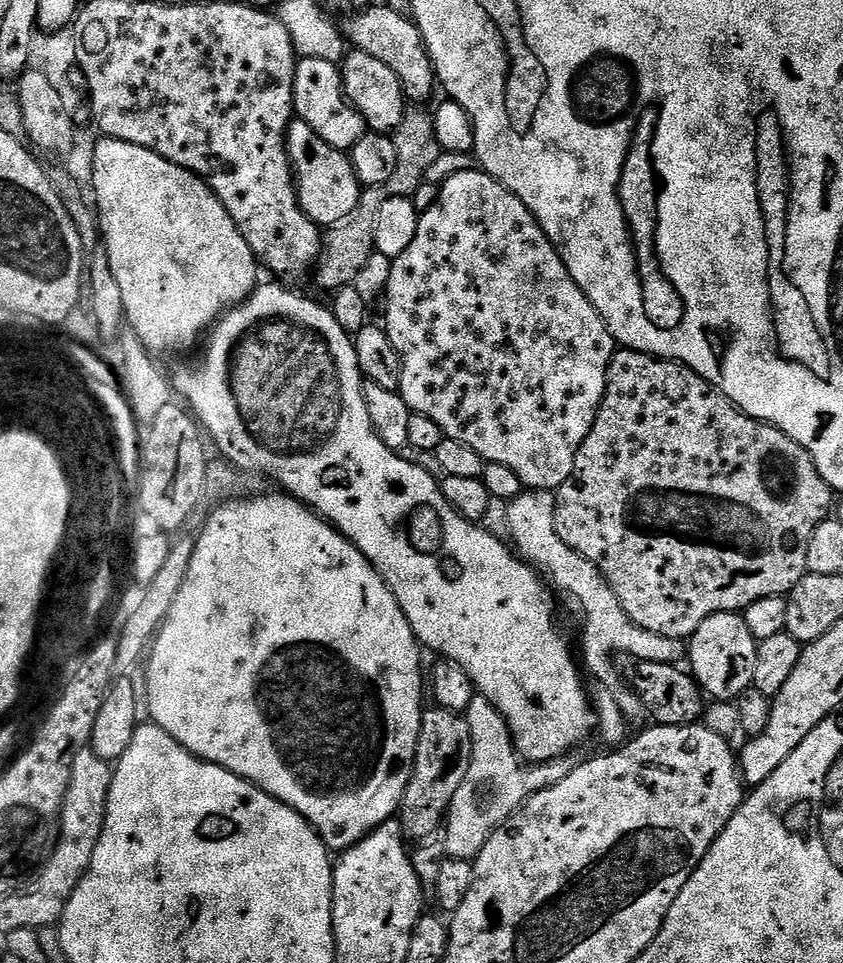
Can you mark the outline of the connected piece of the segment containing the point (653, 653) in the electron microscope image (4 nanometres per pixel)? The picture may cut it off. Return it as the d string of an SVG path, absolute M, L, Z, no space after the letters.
M521 490L514 499L509 500L508 536L515 551L527 563L546 573L547 583L557 593L565 592L570 599L580 603L580 612L584 615L584 637L581 638L580 644L584 647L583 663L586 668L588 663L590 671L598 671L604 664L604 656L612 656L615 652L633 656L633 661L636 662L645 660L659 664L679 665L687 657L688 645L685 641L662 638L662 634L650 634L650 630L639 628L628 617L626 610L622 610L618 594L614 594L610 582L606 582L598 566L578 554L578 550L566 546L566 542L562 542L556 529L555 491Z

